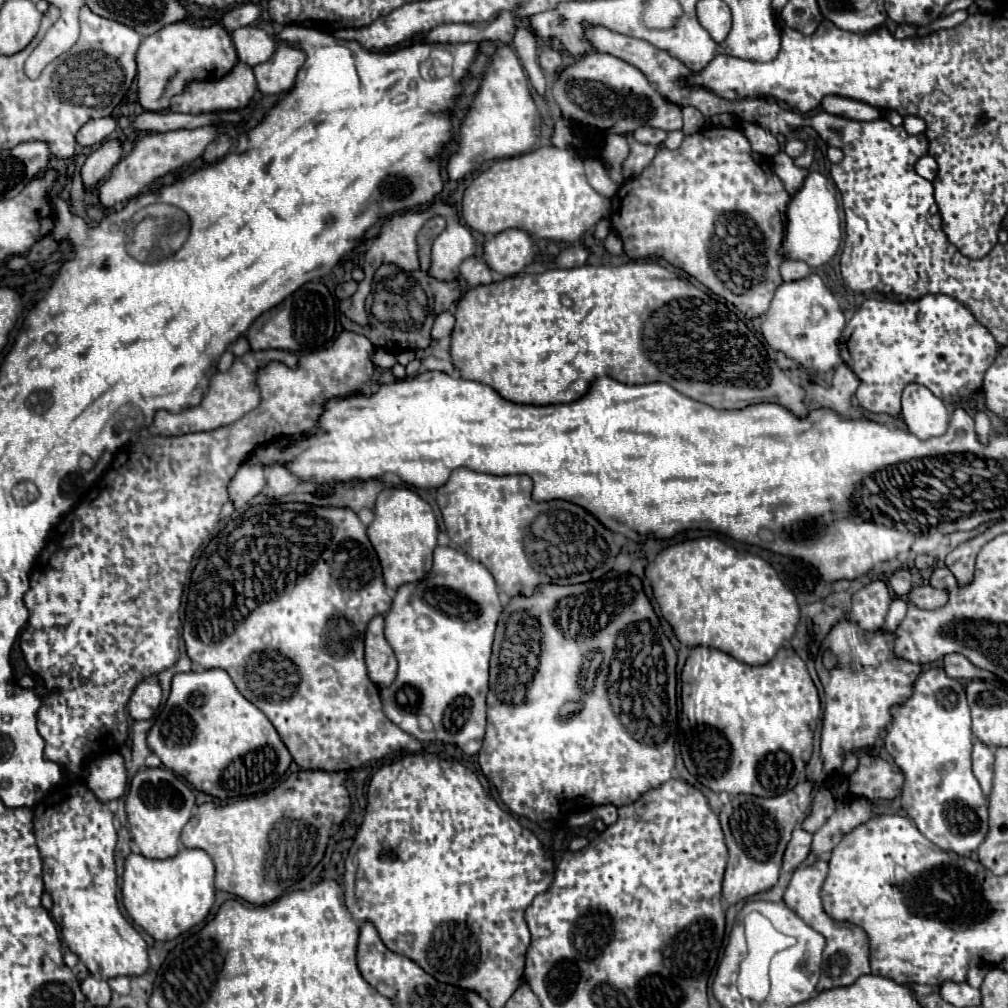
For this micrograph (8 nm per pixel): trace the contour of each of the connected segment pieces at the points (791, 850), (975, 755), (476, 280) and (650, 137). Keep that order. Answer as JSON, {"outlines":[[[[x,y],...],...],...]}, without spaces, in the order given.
{"outlines":[[[[796,827],[792,831],[792,839],[788,843],[788,849],[784,853],[784,871],[794,871],[810,853],[810,843],[812,843],[812,835],[808,831],[804,831],[802,827]]],[[[974,739],[974,749],[972,749],[972,769],[976,779],[980,781],[980,787],[984,795],[990,793],[992,789],[992,775],[994,775],[994,749],[986,747],[980,739]]],[[[470,257],[462,263],[460,267],[460,275],[466,279],[466,283],[470,287],[476,287],[476,285],[488,285],[492,281],[492,271],[490,267],[478,259],[478,257]]],[[[638,127],[638,131],[634,131],[634,139],[640,143],[660,145],[666,139],[666,131],[654,129],[654,127]]]]}

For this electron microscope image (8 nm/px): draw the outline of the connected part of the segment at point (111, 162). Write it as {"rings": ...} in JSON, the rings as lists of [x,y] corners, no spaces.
{"rings":[[[108,139],[102,143],[100,149],[88,155],[86,163],[82,165],[82,175],[86,179],[86,185],[96,185],[110,173],[110,169],[120,161],[122,157],[122,141]]]}

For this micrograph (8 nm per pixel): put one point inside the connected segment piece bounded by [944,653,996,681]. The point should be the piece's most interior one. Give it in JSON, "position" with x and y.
{"position":[956,665]}

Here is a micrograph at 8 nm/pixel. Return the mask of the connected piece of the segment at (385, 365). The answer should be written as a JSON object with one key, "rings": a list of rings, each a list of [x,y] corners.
{"rings":[[[378,347],[376,353],[374,353],[374,357],[372,357],[372,361],[374,361],[378,367],[382,367],[382,369],[392,369],[394,363],[396,363],[396,357],[394,357],[390,351]]]}

